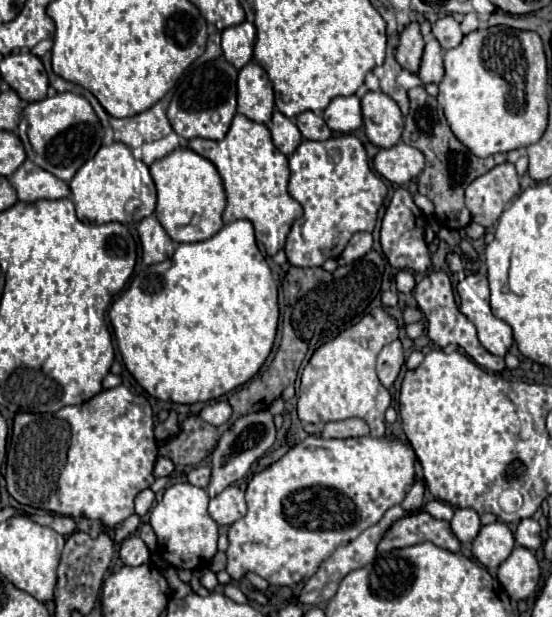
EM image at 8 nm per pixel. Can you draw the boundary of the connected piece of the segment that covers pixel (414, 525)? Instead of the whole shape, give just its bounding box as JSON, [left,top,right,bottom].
[378,510,460,552]

